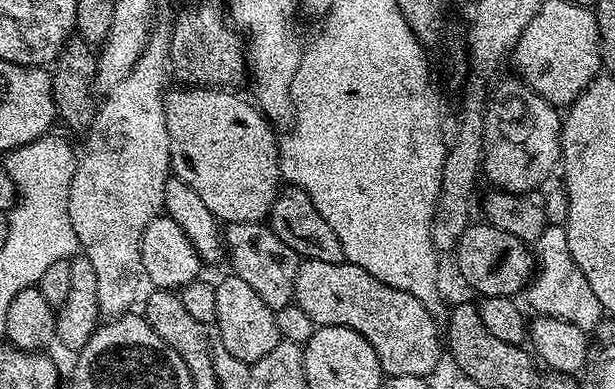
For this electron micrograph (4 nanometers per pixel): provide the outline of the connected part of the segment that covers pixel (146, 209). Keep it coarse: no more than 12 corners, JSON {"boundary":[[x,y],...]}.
{"boundary":[[172,29],[98,103],[69,216],[107,320],[172,177]]}

